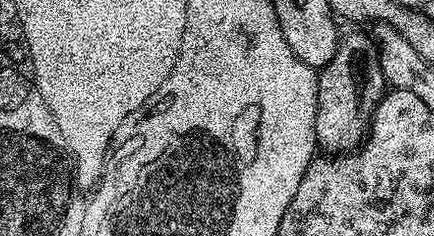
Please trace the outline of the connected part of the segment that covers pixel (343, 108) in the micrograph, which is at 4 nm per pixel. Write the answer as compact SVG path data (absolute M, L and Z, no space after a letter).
M347 33L331 57L330 64L321 67L317 78L316 145L328 156L347 154L357 149L368 137L374 112L388 88L381 72L377 49L369 37Z

